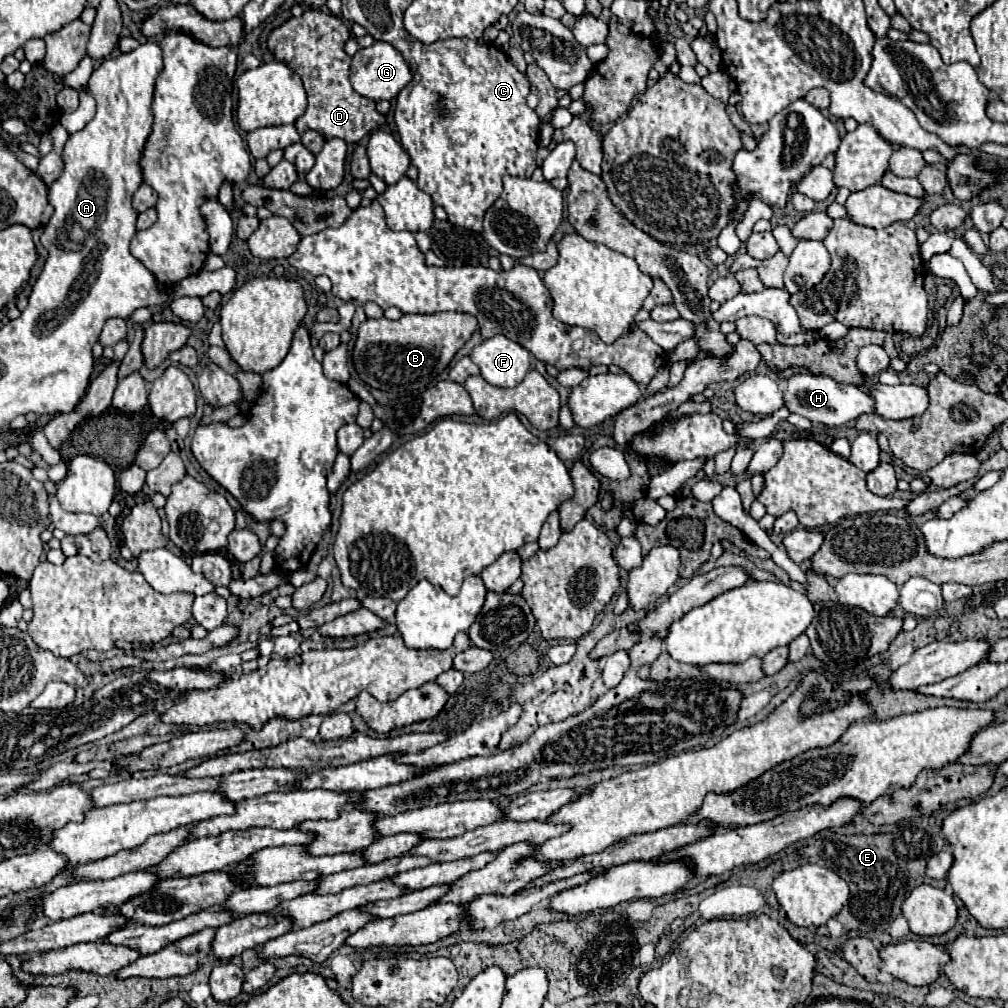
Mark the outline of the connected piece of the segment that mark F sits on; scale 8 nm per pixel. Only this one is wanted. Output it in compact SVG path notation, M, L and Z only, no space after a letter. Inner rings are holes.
M505 335L485 339L469 357L481 369L483 379L495 387L519 385L531 363L531 353Z

